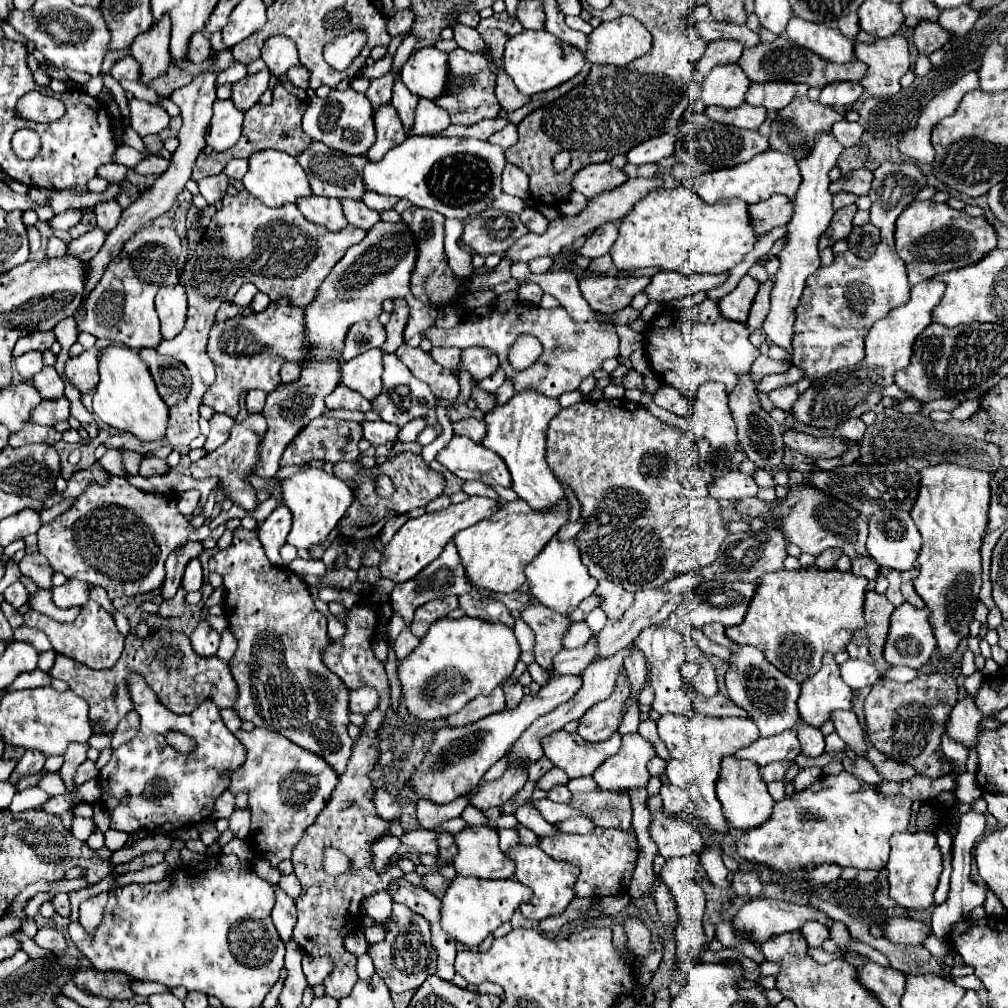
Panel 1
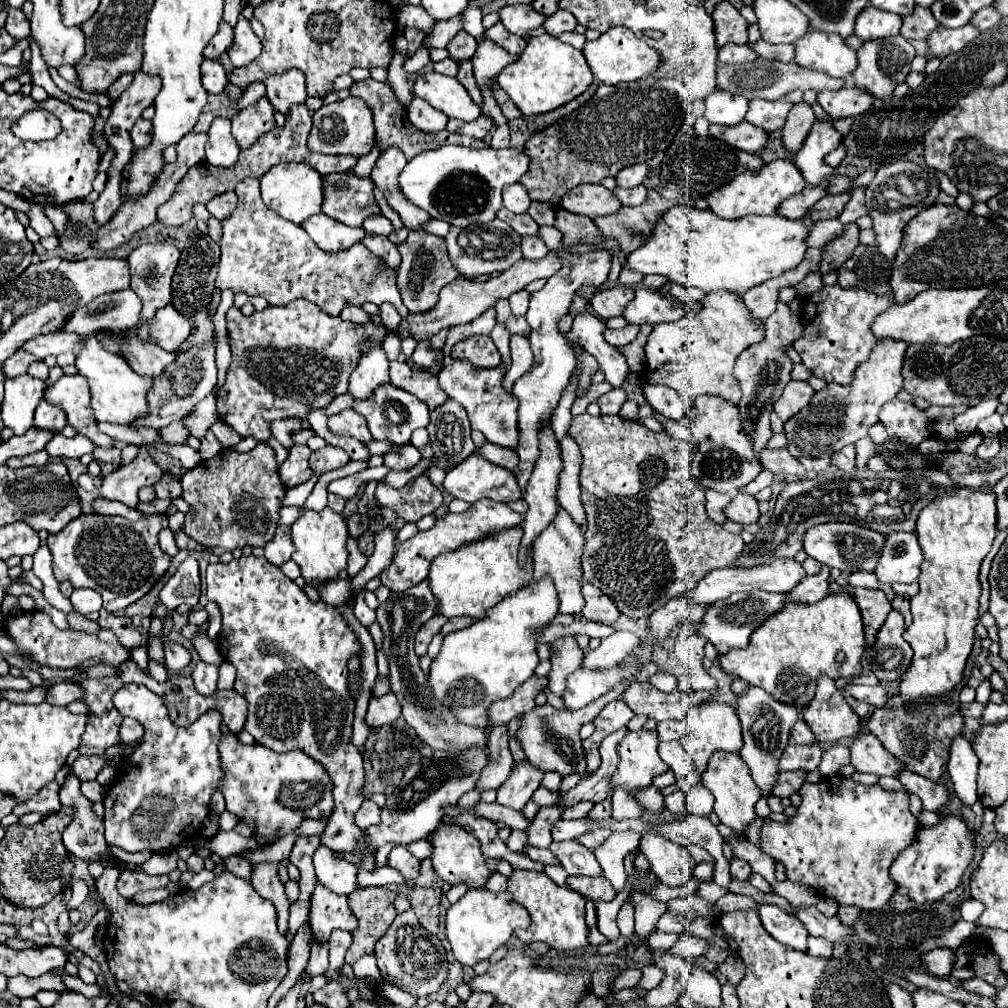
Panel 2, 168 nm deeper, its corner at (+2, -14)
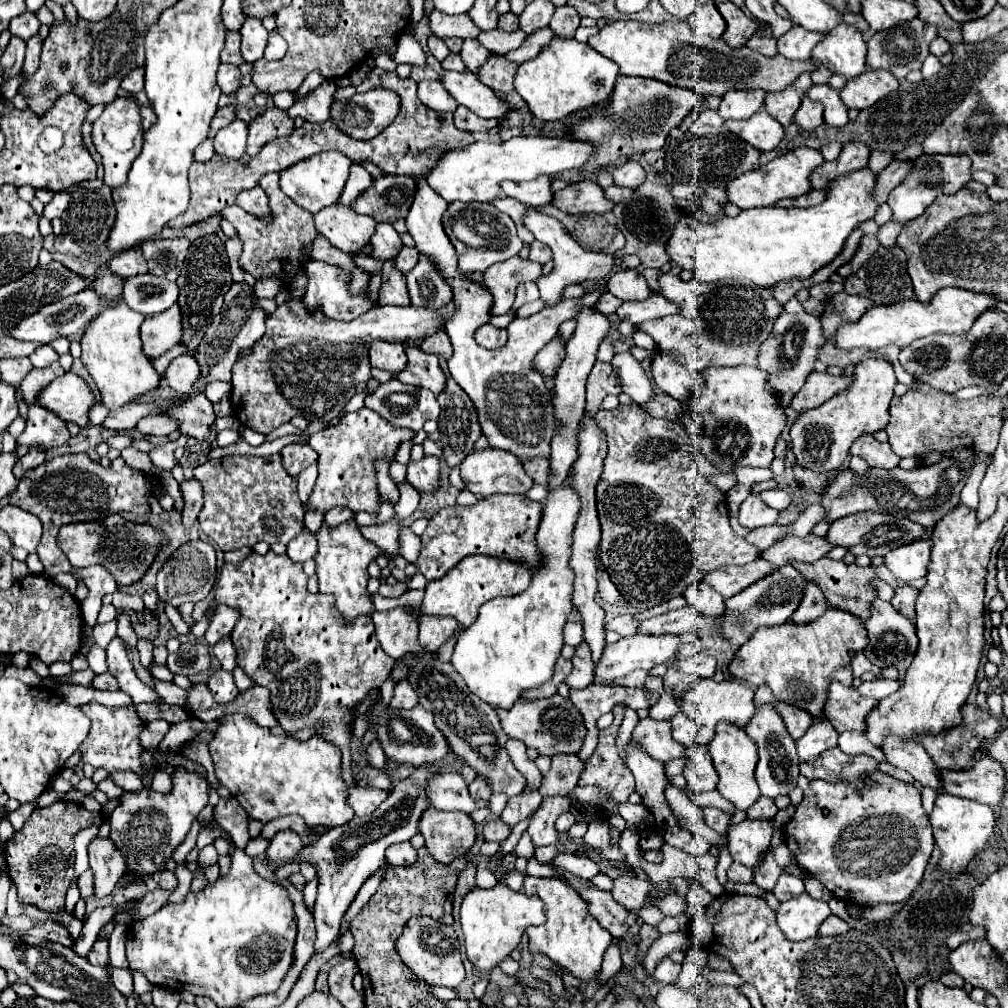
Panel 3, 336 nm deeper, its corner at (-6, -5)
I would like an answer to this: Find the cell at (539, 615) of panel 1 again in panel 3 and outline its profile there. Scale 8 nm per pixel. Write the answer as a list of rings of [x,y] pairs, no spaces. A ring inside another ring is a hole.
[[[585,641],[575,649],[575,655],[571,657],[571,663],[573,663],[573,669],[571,669],[571,675],[565,679],[565,683],[571,689],[585,689],[587,685],[591,685],[595,663],[591,659],[591,653],[589,653],[589,647],[587,647]]]

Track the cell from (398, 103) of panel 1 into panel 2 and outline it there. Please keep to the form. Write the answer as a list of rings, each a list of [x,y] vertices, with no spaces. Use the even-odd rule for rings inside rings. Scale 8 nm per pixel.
[[[393,54],[393,62],[387,68],[389,70],[389,80],[387,82],[395,88],[395,92],[399,92],[399,98],[407,106],[409,100],[411,100],[411,92],[409,92],[409,86],[407,86],[407,72],[403,70],[403,64],[405,64],[405,58],[399,56],[399,54]]]

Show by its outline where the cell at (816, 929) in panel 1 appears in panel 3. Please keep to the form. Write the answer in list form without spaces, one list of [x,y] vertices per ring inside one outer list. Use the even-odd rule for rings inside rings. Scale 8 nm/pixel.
[[[829,915],[821,927],[819,927],[819,935],[825,935],[825,937],[831,937],[831,935],[841,935],[841,933],[847,933],[849,931],[849,923],[843,921],[841,917],[837,915]]]

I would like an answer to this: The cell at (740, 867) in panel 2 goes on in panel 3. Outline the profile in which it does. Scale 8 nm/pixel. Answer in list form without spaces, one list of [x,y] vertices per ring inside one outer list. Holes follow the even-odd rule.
[[[745,819],[739,825],[733,825],[727,833],[727,849],[733,861],[739,861],[747,867],[753,867],[759,855],[769,847],[773,837],[773,827],[769,821],[751,821]]]

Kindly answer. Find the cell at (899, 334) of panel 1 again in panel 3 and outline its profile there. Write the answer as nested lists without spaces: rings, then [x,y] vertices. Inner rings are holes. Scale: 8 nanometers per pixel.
[[[867,359],[855,367],[853,383],[847,391],[839,391],[823,405],[799,413],[797,421],[791,425],[791,443],[795,447],[797,463],[813,469],[817,473],[829,473],[839,469],[845,461],[851,443],[863,433],[875,433],[889,423],[889,401],[897,377],[893,365],[883,359]]]

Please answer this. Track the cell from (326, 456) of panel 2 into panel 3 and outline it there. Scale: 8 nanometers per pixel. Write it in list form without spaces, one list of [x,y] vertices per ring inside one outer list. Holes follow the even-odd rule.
[[[367,407],[347,413],[341,417],[341,421],[335,427],[327,427],[327,431],[321,431],[317,435],[311,435],[309,445],[319,453],[317,467],[317,483],[309,497],[309,507],[319,509],[331,509],[331,507],[349,507],[351,511],[377,511],[379,507],[379,493],[377,493],[377,481],[375,481],[375,469],[373,459],[385,457],[393,461],[393,455],[397,447],[403,441],[413,439],[411,429],[395,427],[383,417]]]

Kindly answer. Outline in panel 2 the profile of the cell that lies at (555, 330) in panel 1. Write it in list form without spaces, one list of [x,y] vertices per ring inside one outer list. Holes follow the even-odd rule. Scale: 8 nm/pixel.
[[[575,346],[575,352],[579,356],[579,364],[577,364],[577,368],[579,368],[579,392],[577,392],[577,396],[583,396],[591,384],[591,376],[599,370],[599,364],[591,354],[581,352],[579,346]]]

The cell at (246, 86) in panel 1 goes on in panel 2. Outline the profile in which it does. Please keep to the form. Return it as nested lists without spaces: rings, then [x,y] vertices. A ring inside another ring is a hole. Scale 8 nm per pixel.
[[[267,98],[259,100],[259,104],[249,106],[241,110],[233,118],[233,138],[237,140],[241,150],[247,150],[255,144],[259,136],[275,128],[275,118],[273,118],[273,108],[267,104]]]

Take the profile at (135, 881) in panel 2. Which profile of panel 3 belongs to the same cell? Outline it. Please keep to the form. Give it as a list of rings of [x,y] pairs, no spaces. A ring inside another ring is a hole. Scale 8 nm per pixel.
[[[155,871],[155,875],[147,875],[147,879],[143,879],[143,883],[147,885],[149,891],[153,889],[175,889],[177,887],[177,877],[173,871]]]

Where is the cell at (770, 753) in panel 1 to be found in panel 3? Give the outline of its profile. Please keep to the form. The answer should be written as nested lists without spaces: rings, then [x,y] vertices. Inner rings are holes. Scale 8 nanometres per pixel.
[[[819,719],[797,741],[797,755],[801,761],[811,761],[835,745],[837,745],[837,731],[833,729],[833,725],[827,719]]]

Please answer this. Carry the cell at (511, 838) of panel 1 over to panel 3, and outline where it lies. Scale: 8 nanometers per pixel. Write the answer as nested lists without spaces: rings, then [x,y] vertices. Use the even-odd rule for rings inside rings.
[[[482,856],[477,866],[476,883],[478,887],[489,889],[497,885],[497,879],[493,873],[487,869],[489,856]]]

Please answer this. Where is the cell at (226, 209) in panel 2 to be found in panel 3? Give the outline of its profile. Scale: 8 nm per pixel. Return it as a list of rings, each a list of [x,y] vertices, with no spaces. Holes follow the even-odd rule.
[[[253,187],[247,191],[241,191],[235,199],[235,205],[239,205],[241,209],[253,213],[253,215],[265,215],[269,213],[269,203],[267,203],[267,195],[261,187]]]

